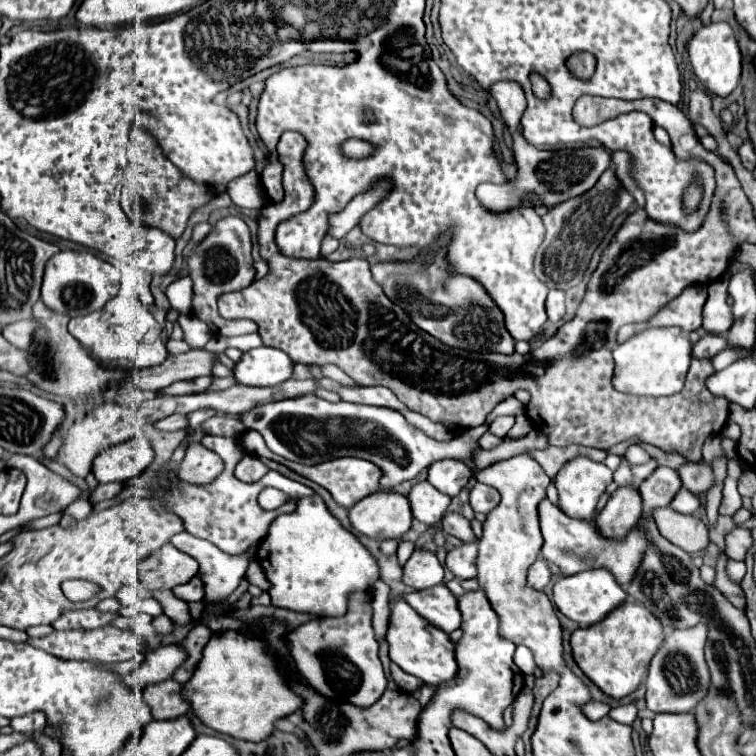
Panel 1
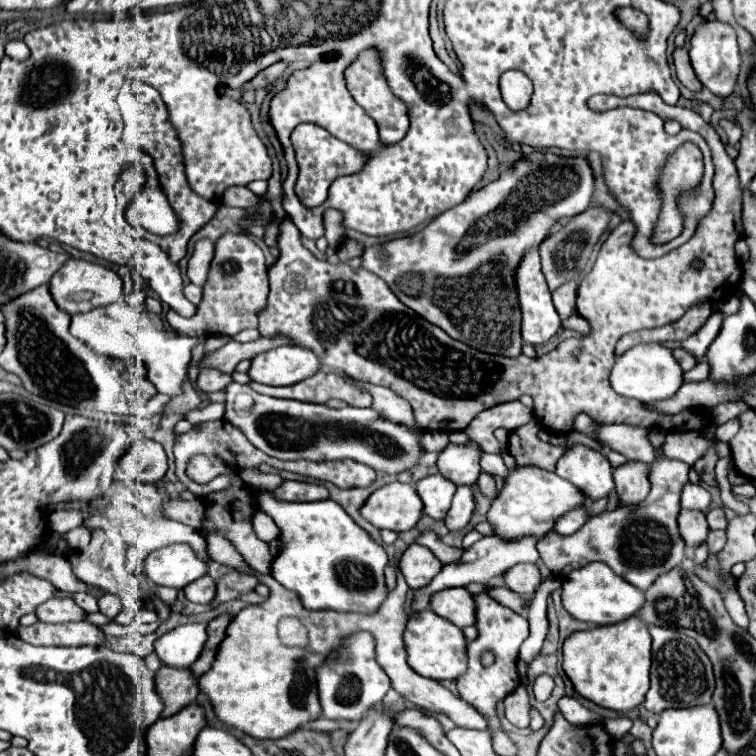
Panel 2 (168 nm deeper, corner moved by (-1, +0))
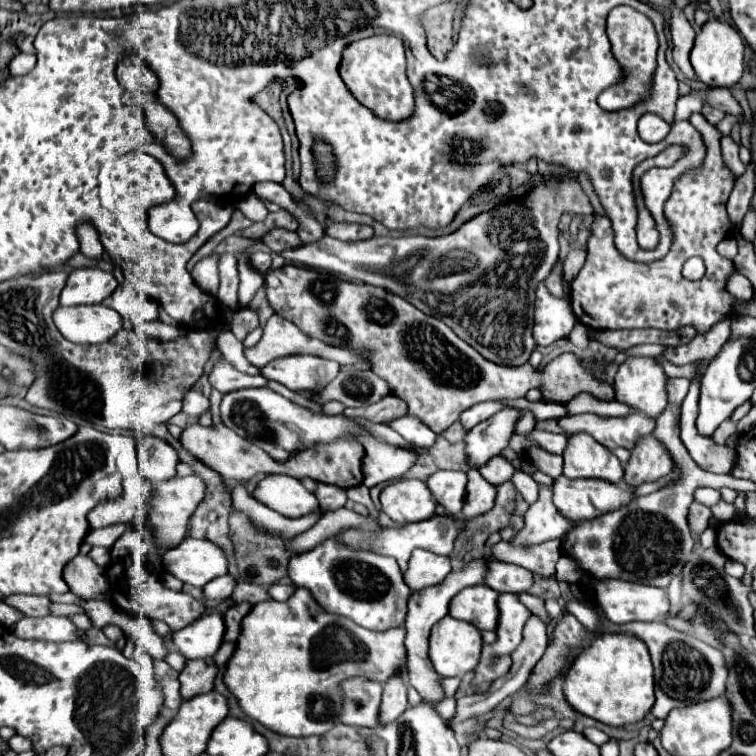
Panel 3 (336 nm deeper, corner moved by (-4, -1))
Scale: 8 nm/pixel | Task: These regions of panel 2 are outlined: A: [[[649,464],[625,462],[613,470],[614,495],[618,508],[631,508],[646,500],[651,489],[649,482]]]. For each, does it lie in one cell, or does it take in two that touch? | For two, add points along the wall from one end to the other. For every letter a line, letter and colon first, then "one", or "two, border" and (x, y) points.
A: one

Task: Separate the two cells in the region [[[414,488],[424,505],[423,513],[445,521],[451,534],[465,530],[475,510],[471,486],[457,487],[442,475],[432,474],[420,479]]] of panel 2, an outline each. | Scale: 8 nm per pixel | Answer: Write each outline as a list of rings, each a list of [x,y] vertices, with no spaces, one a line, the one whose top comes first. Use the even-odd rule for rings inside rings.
[[[432,474],[420,479],[414,488],[424,505],[423,513],[429,515],[433,520],[444,520],[457,486],[440,474]]]
[[[461,485],[457,487],[450,509],[443,521],[451,534],[455,531],[462,533],[469,524],[475,510],[475,498],[471,486]]]

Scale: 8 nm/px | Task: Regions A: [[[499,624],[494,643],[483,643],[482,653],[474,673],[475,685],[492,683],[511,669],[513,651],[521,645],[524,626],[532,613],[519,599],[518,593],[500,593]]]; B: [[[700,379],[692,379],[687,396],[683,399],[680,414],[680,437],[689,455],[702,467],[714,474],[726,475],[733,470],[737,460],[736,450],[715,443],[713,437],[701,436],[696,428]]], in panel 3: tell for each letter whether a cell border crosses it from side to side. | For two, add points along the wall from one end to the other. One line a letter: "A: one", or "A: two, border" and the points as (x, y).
A: one
B: one

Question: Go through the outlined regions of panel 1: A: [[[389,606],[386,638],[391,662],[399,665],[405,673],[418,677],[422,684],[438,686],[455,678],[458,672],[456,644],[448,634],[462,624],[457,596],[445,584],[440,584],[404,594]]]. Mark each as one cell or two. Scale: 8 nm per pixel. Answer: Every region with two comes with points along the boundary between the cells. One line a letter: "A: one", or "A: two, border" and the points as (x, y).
A: two, border (402, 597), (422, 616), (438, 625), (447, 634)

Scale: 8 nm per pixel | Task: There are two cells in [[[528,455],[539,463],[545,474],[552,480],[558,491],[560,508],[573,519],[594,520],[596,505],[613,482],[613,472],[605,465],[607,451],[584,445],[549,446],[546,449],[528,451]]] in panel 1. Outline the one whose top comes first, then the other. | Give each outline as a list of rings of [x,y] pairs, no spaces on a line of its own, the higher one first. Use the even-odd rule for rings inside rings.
[[[566,445],[566,447],[549,446],[546,449],[528,451],[528,455],[539,463],[545,474],[552,480],[559,472],[560,467],[566,465],[567,461],[577,456],[585,456],[593,461],[605,462],[607,451],[594,449],[584,445]]]
[[[577,456],[567,461],[552,479],[552,484],[558,491],[559,507],[562,508],[563,513],[573,519],[583,520],[594,520],[597,502],[611,482],[613,482],[613,472],[605,462],[593,461],[585,456]]]

